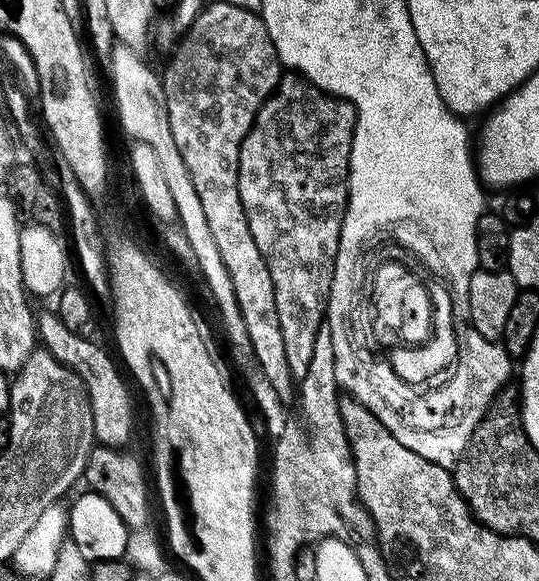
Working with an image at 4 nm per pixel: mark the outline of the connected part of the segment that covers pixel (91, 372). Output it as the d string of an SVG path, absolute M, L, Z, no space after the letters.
M48 310L35 317L36 331L41 345L57 360L64 364L71 372L76 373L84 381L84 388L88 392L88 401L94 414L94 430L97 441L109 448L120 448L132 436L132 400L128 397L128 388L122 377L116 373L117 361L108 357L104 348L99 348L92 338L85 338L66 330L62 326L60 317L55 311Z

